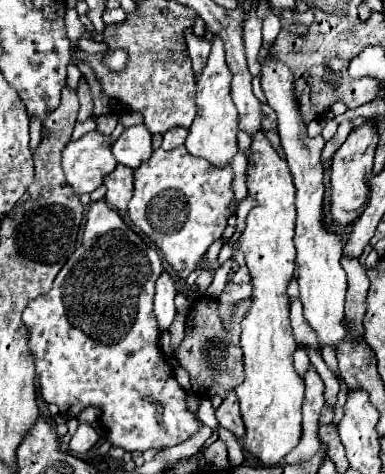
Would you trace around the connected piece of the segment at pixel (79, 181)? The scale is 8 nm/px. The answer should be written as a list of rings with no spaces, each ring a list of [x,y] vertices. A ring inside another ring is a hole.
[[[93,131],[83,135],[79,141],[71,141],[63,149],[63,171],[67,183],[77,195],[95,191],[99,185],[103,185],[103,179],[117,167],[111,147],[111,135]]]

